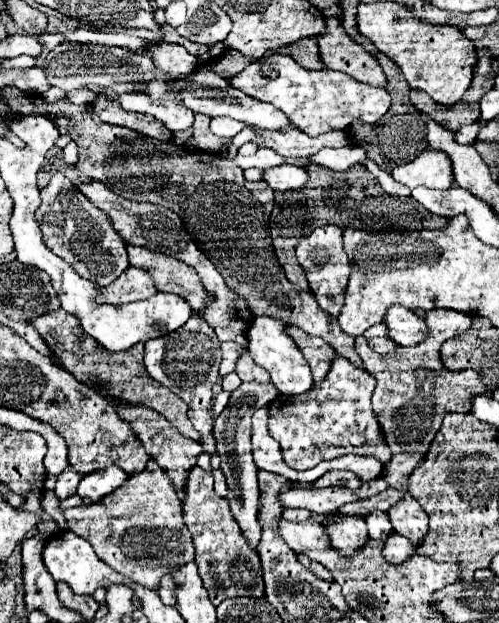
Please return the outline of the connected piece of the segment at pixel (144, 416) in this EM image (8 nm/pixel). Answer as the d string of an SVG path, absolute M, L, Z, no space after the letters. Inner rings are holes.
M108 399L108 403L112 407L118 409L118 413L122 415L124 421L128 421L134 429L134 433L138 435L138 439L142 441L146 453L156 459L156 463L170 475L170 481L174 483L174 489L178 491L180 495L180 503L184 503L186 499L186 493L184 493L184 487L186 487L186 475L190 473L190 467L196 467L196 457L200 453L204 453L202 445L192 441L192 439L186 439L184 435L180 435L176 429L170 427L170 423L156 411L150 411L150 409L144 409L144 407L136 407L136 405L122 405L122 403L116 403L114 399Z

